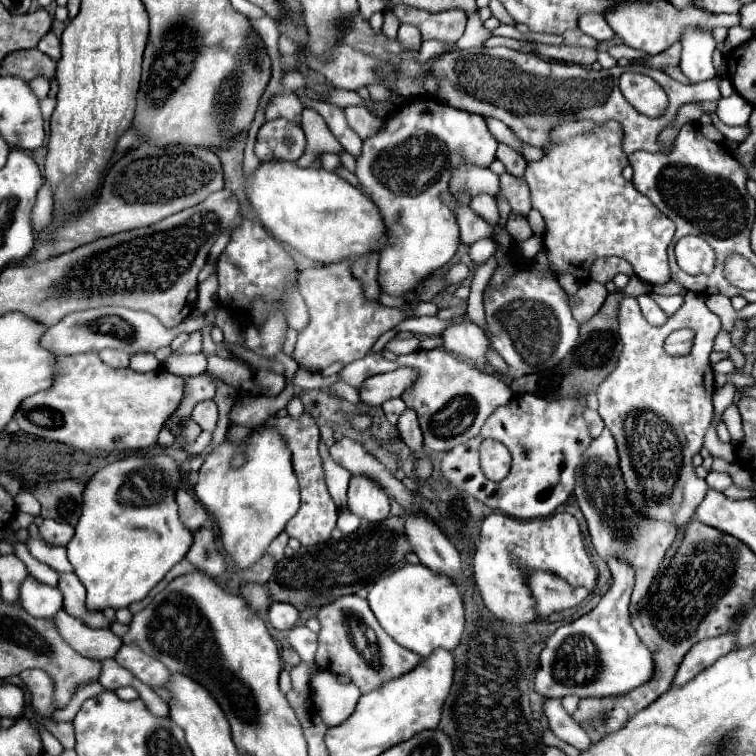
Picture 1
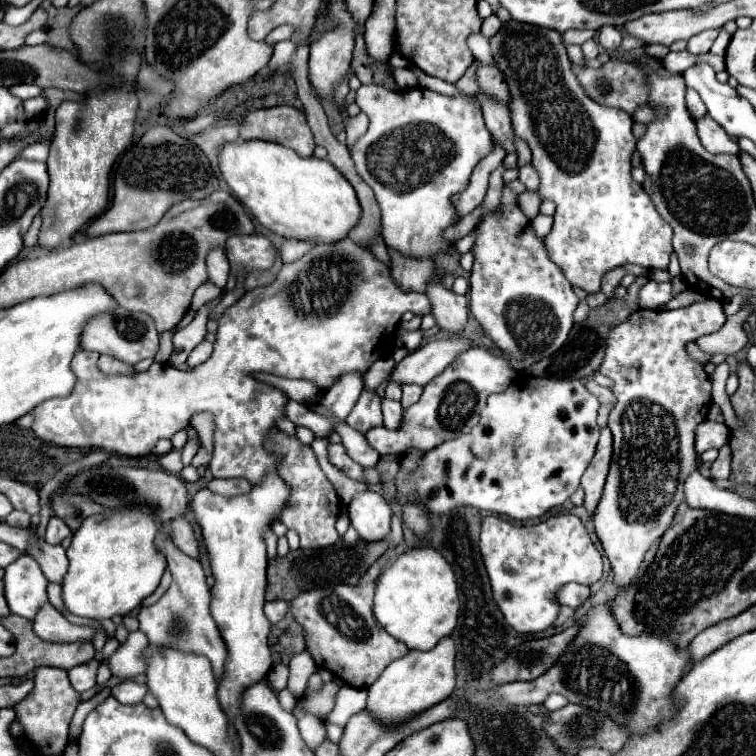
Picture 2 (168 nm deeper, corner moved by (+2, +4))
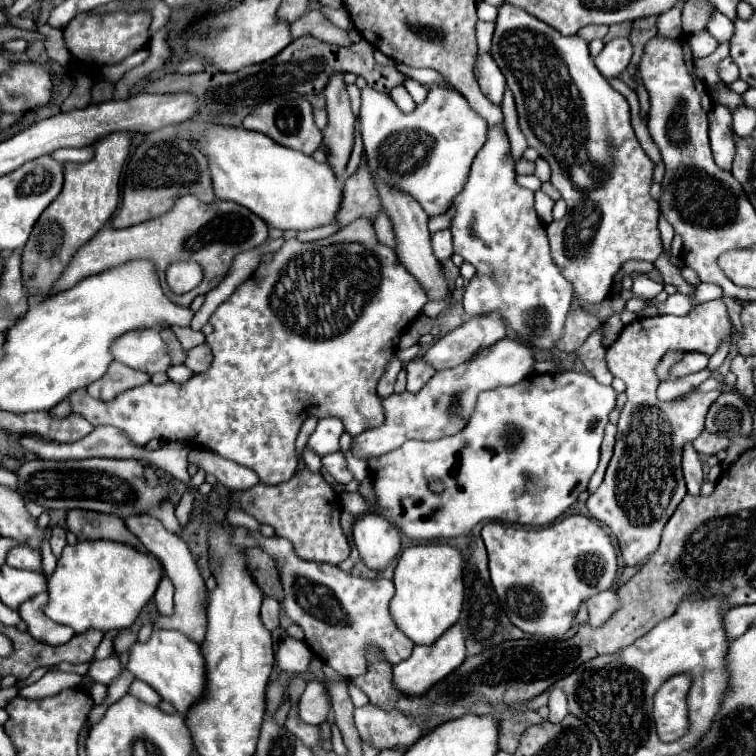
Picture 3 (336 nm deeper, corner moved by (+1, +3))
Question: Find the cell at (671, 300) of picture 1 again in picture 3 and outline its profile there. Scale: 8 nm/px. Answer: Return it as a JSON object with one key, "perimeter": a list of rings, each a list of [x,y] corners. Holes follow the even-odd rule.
{"perimeter":[[[638,275],[634,279],[634,287],[632,287],[632,293],[634,293],[634,299],[642,301],[642,303],[648,303],[648,299],[654,299],[660,291],[664,289],[662,283],[656,283],[644,275]]]}

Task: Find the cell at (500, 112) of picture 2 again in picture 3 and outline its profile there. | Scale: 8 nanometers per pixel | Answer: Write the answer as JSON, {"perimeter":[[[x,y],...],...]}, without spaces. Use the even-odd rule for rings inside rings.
{"perimeter":[[[482,55],[480,63],[480,91],[494,103],[494,105],[502,105],[502,95],[504,95],[504,87],[506,87],[506,79],[500,73],[498,65],[494,63],[494,59],[490,55]]]}

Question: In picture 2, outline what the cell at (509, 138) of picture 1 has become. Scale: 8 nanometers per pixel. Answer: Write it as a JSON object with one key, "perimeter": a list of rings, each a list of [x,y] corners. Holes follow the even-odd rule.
{"perimeter":[[[411,66],[411,70],[417,74],[417,78],[419,78],[419,86],[423,86],[423,88],[429,88],[429,90],[435,90],[435,92],[439,92],[439,94],[451,94],[451,96],[463,96],[453,84],[447,84],[447,82],[443,82],[443,80],[437,80],[437,78],[433,78],[433,76],[427,76],[425,72],[421,72],[417,66]]]}

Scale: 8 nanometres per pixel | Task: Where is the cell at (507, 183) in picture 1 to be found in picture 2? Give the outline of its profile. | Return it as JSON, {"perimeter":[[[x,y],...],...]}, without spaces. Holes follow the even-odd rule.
{"perimeter":[[[527,164],[519,168],[519,180],[527,186],[527,190],[537,190],[539,188],[539,174],[533,168],[533,164]]]}

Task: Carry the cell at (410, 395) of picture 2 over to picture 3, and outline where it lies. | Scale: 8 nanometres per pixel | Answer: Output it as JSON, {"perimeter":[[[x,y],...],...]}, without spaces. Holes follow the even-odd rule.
{"perimeter":[[[422,357],[412,359],[410,363],[406,363],[406,371],[408,371],[408,385],[406,391],[416,393],[424,387],[424,383],[434,375],[434,369],[428,363],[422,363]]]}

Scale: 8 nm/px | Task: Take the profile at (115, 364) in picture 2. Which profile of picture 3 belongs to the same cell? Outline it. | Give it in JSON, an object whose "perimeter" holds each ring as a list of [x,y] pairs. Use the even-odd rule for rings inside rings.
{"perimeter":[[[114,361],[114,363],[110,363],[110,367],[102,379],[96,379],[92,385],[88,385],[88,393],[98,399],[112,399],[120,391],[144,385],[148,381],[150,381],[148,373],[134,371],[134,369]]]}

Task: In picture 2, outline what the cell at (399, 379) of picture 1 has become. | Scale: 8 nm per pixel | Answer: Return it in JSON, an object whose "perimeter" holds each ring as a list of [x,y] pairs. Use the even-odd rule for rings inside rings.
{"perimeter":[[[451,336],[441,340],[429,340],[427,344],[419,346],[415,352],[409,352],[391,372],[391,378],[399,384],[419,384],[425,386],[435,378],[439,372],[443,372],[445,366],[449,366],[459,354],[473,348],[475,342],[465,336]]]}

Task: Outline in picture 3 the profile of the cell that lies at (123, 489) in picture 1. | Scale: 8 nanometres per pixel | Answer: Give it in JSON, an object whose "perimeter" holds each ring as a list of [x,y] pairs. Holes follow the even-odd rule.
{"perimeter":[[[104,539],[78,541],[76,545],[64,547],[56,571],[52,573],[52,577],[48,577],[50,601],[44,607],[44,613],[56,623],[72,627],[76,633],[84,633],[86,629],[128,629],[136,621],[142,607],[154,595],[160,579],[162,565],[154,555],[144,555],[144,551],[136,551],[136,547],[126,547],[124,543],[108,543]]]}

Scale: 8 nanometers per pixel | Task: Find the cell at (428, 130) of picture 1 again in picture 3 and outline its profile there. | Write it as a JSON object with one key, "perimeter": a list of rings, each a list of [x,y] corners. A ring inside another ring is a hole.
{"perimeter":[[[397,63],[395,68],[404,75],[431,86],[428,97],[424,103],[416,105],[412,113],[402,113],[396,103],[390,99],[388,93],[380,93],[372,87],[362,89],[362,107],[360,107],[360,123],[362,123],[362,141],[364,141],[364,153],[368,163],[376,167],[376,175],[384,179],[384,183],[392,183],[392,187],[400,187],[400,191],[408,191],[422,207],[424,213],[434,217],[442,215],[450,209],[452,201],[460,191],[464,189],[464,183],[468,181],[468,171],[472,165],[472,159],[486,143],[486,121],[472,111],[468,101],[458,91],[448,91],[438,87],[444,79],[433,69],[413,69],[404,64]]]}

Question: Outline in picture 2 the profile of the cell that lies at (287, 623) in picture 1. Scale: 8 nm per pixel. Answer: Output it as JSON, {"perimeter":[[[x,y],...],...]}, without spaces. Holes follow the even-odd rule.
{"perimeter":[[[273,600],[273,602],[267,602],[267,604],[265,604],[265,616],[267,616],[267,620],[271,622],[271,632],[273,632],[273,634],[279,632],[279,630],[277,630],[277,624],[285,618],[287,608],[289,608],[289,604],[283,602],[283,600]]]}

